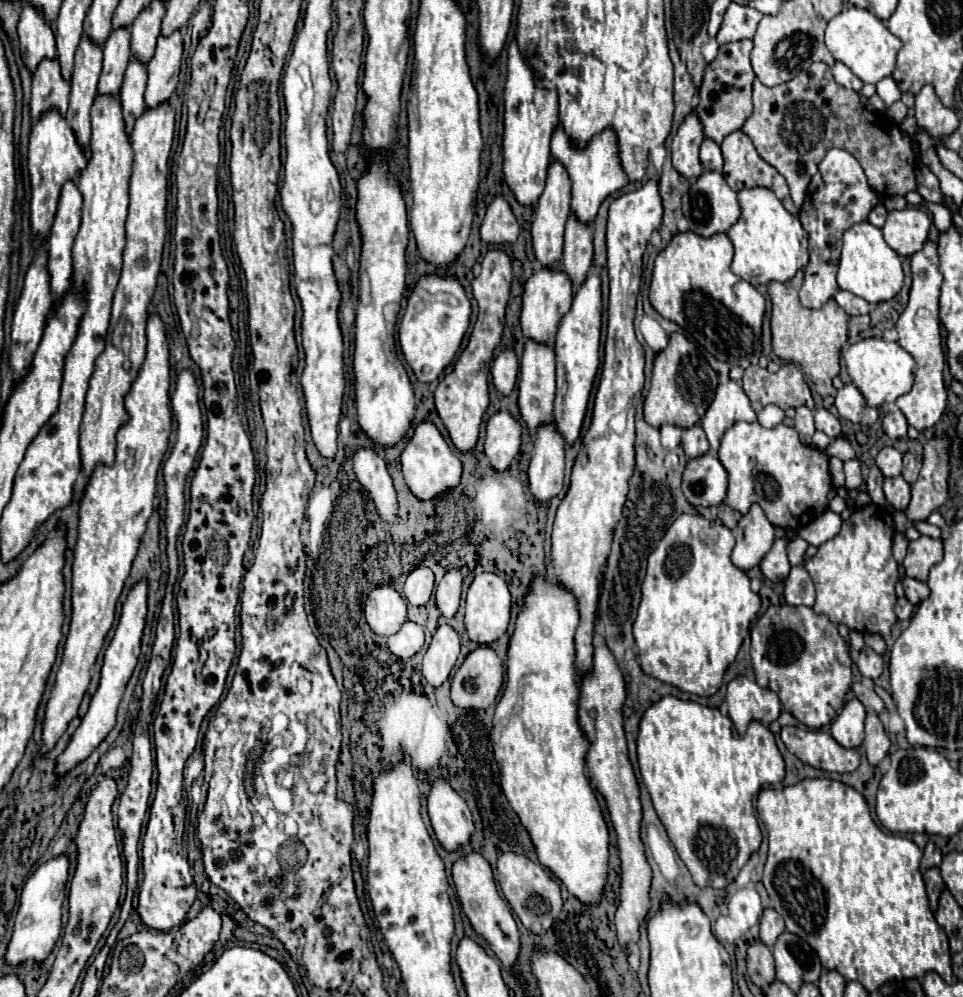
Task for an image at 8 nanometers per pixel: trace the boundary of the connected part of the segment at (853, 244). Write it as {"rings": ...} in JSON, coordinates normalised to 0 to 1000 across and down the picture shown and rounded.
{"rings":[[[893,223],[876,233],[874,242],[874,257],[872,257],[872,267],[870,267],[872,291],[881,291],[881,293],[897,299],[903,305],[926,301],[937,289],[939,275],[937,275],[935,259],[918,243],[916,231],[901,223]]]}

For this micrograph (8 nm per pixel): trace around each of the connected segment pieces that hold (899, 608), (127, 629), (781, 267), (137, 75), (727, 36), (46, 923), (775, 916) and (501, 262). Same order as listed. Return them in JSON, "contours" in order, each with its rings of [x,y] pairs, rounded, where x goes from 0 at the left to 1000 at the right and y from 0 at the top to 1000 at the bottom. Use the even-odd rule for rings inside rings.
{"contours":[[[[933,600],[930,608],[928,608],[928,614],[930,614],[933,622],[943,622],[947,618],[947,614],[949,614],[949,608],[941,600]]],[[[143,584],[127,610],[127,618],[125,618],[125,626],[118,634],[118,640],[114,644],[114,648],[108,654],[108,664],[106,664],[106,674],[104,674],[104,686],[100,696],[93,702],[93,710],[89,714],[89,718],[85,720],[83,728],[79,730],[79,734],[75,736],[71,748],[66,750],[66,754],[60,758],[58,768],[56,768],[56,776],[69,778],[75,770],[79,770],[79,766],[83,766],[85,762],[89,762],[98,750],[112,738],[112,734],[118,730],[120,726],[120,714],[123,714],[123,706],[127,702],[127,696],[131,692],[131,686],[141,670],[143,664],[143,656],[145,656],[145,640],[147,640],[147,632],[150,632],[150,620],[152,620],[152,596],[154,596],[154,588],[152,584]]],[[[779,189],[779,191],[768,191],[766,193],[766,203],[771,209],[771,217],[766,219],[764,225],[758,227],[756,239],[762,245],[762,261],[760,261],[760,273],[779,285],[798,285],[802,281],[816,283],[820,281],[831,269],[839,265],[839,235],[833,229],[831,221],[822,217],[812,203],[806,199],[806,195],[800,189]]],[[[137,56],[129,74],[129,84],[125,88],[125,100],[133,132],[137,132],[141,116],[145,116],[145,112],[150,112],[152,108],[150,90],[152,90],[152,64],[147,64],[143,58]]],[[[760,2],[756,6],[752,20],[750,20],[750,26],[744,34],[746,44],[764,42],[771,38],[783,38],[783,32],[785,32],[785,26],[789,20],[791,20],[791,14],[785,12],[783,8],[768,6],[768,4]]],[[[60,859],[39,869],[39,873],[25,887],[23,899],[21,899],[21,911],[15,923],[15,935],[4,957],[6,965],[12,971],[29,963],[33,963],[35,967],[44,967],[52,959],[58,943],[62,941],[62,931],[64,931],[62,923],[64,923],[64,905],[66,905],[69,885],[71,885],[71,861]]],[[[795,911],[791,921],[789,921],[789,943],[798,949],[806,945],[806,939],[814,935],[814,923],[804,911]]],[[[507,251],[501,261],[501,273],[490,283],[490,295],[496,303],[496,319],[488,335],[486,347],[480,351],[478,359],[474,361],[467,375],[463,375],[453,393],[453,411],[471,443],[471,447],[480,453],[492,449],[501,425],[501,417],[507,409],[507,373],[513,349],[519,345],[521,331],[523,331],[523,311],[530,299],[530,285],[532,285],[532,259],[523,251]]]]}

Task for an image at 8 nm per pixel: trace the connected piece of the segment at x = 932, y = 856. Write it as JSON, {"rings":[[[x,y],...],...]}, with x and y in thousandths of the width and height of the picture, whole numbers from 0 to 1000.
{"rings":[[[964,845],[964,847],[962,847],[962,851],[960,851],[957,871],[962,873],[962,871],[968,871],[968,869],[976,869],[976,863],[978,863],[976,853],[974,853],[974,851],[972,851],[968,845]]]}

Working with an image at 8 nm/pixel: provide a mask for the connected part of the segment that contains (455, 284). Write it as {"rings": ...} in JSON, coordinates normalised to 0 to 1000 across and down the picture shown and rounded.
{"rings":[[[444,275],[434,279],[424,299],[417,323],[413,327],[413,341],[424,365],[428,367],[436,383],[453,381],[459,371],[471,361],[474,353],[478,351],[480,339],[488,327],[488,315],[488,301],[474,277]]]}

